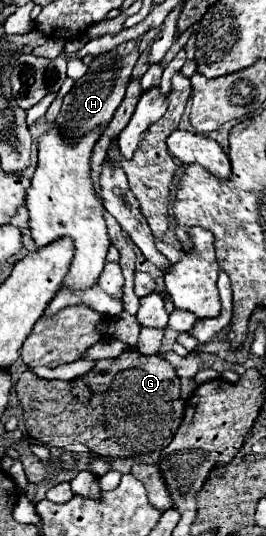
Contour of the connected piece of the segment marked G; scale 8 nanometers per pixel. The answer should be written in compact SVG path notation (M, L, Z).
M128 350L114 360L98 360L84 376L84 382L92 390L92 402L86 404L70 394L72 382L42 380L26 370L16 382L16 392L24 410L28 436L52 448L82 442L94 454L112 460L158 452L174 438L182 422L184 402L180 400L176 370L162 356L144 356Z

